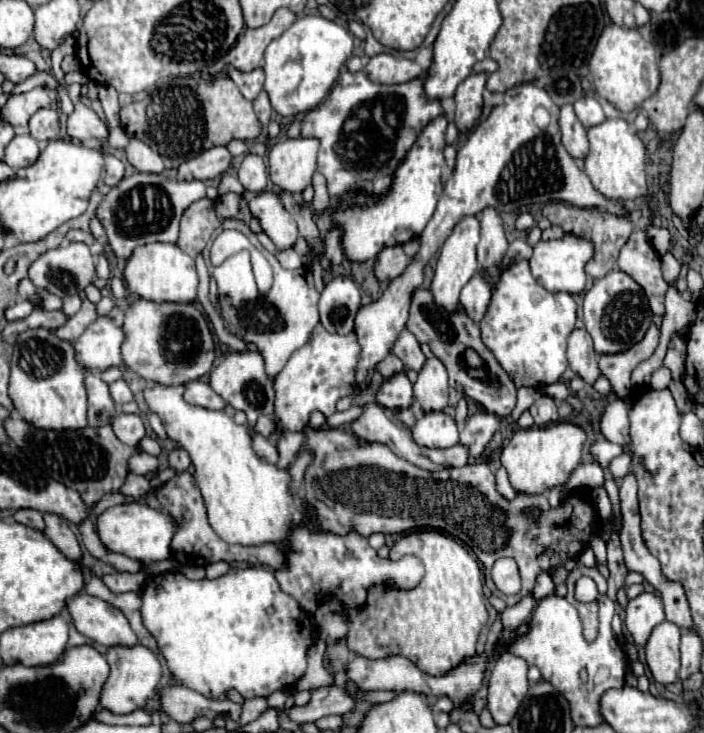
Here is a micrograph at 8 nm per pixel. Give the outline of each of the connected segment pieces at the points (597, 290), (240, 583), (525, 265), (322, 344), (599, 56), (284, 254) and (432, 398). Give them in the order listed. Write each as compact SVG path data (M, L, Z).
M613 271L597 279L593 287L587 291L583 303L585 329L591 335L595 343L595 351L599 355L625 353L627 349L637 345L643 339L647 327L651 325L651 315L653 313L649 309L643 289L623 271Z
M267 567L231 569L219 579L199 581L189 581L181 573L147 577L141 615L161 647L175 683L211 699L225 699L227 689L237 689L243 699L267 697L277 689L293 687L307 669L305 653L313 643L313 625L301 605L279 589L273 571Z
M519 261L519 263L513 263L501 271L501 279L493 289L489 309L479 323L481 325L481 339L491 349L495 359L509 373L511 381L517 387L545 387L545 385L557 383L561 379L563 371L567 369L565 345L567 345L567 335L571 333L571 329L575 327L575 321L577 321L575 311L577 311L577 305L569 293L547 291L531 275L529 261Z
M317 325L311 341L305 347L301 347L299 351L295 351L291 355L289 363L285 365L285 369L275 377L275 383L273 383L273 389L275 389L273 421L279 423L281 427L285 427L287 431L301 431L307 425L313 411L321 411L323 415L333 415L337 399L343 395L349 395L355 389L357 355L359 355L359 343L357 343L355 333L351 333L351 337L339 337L339 335L327 333L321 325Z
M609 25L603 29L589 61L589 73L597 95L623 113L637 109L659 87L655 47L647 43L637 29L623 29L619 25Z
M287 249L287 251L281 251L279 255L277 255L277 259L281 261L281 265L283 267L287 267L287 269L299 269L303 263L301 263L301 257L293 251L293 249Z
M429 357L425 361L413 389L415 389L415 401L419 401L425 411L437 411L447 405L449 399L447 371L439 357Z

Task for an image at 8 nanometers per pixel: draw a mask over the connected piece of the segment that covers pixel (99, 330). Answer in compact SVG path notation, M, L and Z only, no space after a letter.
M99 317L73 343L75 359L79 367L87 371L105 371L121 363L121 343L123 329L119 329L113 319Z

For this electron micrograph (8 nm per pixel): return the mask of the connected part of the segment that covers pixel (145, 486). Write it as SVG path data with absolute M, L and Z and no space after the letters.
M129 473L125 485L121 487L121 493L125 493L127 497L133 497L135 501L143 501L149 491L151 491L149 481L141 475L135 475L135 473Z

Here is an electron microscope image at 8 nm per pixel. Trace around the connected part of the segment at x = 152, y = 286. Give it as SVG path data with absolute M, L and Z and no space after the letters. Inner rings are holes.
M149 243L133 249L125 261L123 277L133 295L147 297L149 301L195 301L197 299L197 273L195 261L173 243Z

